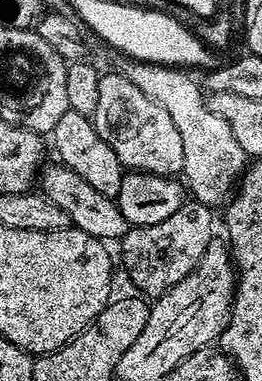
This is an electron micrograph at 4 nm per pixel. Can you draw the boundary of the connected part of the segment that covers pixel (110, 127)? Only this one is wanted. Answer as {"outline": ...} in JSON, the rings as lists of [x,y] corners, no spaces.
{"outline":[[[115,70],[108,76],[107,73],[100,75],[99,85],[101,91],[97,97],[97,110],[93,117],[95,129],[97,134],[101,134],[101,138],[105,138],[105,142],[109,142],[109,146],[113,146],[113,154],[117,154],[124,169],[178,177],[183,171],[181,134],[177,132],[168,111],[163,110],[152,98],[147,98],[122,71]]]}

